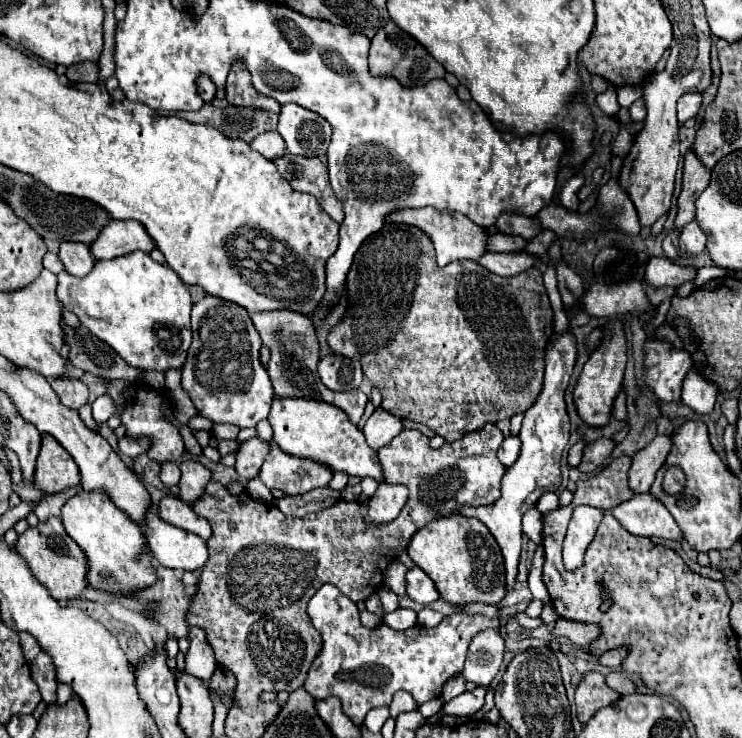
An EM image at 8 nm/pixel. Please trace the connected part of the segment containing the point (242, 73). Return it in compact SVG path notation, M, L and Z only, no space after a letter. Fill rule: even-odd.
M235 61L229 77L227 77L227 101L231 105L243 105L243 107L257 107L257 109L267 109L279 113L279 103L271 97L261 95L253 83L251 83L251 73L245 67L243 61Z

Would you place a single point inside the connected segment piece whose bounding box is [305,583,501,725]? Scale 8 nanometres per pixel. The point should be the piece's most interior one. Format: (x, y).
(363, 668)

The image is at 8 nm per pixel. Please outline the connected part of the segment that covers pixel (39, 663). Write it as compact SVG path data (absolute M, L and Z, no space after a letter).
M41 651L33 661L31 661L31 677L39 685L41 697L45 703L55 703L57 699L57 675L53 667L53 659L49 653Z

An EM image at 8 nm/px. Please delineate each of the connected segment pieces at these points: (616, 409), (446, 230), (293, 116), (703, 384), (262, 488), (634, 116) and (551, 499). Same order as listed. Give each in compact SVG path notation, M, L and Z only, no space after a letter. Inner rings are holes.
M621 389L621 391L616 397L612 413L616 419L624 421L626 420L627 410L626 410L626 395L624 389Z
M401 209L389 217L389 223L417 225L423 233L427 233L427 237L433 239L439 267L445 267L447 263L459 261L459 259L477 261L479 257L487 253L489 233L481 229L479 225L473 225L473 221L469 221L467 217L461 217L461 213L437 213L435 209Z
M295 103L281 107L277 133L283 137L289 153L303 157L323 157L331 141L331 125Z
M689 371L683 385L683 403L689 405L695 413L711 415L717 397L717 385L709 385L697 371Z
M259 477L252 479L247 485L248 495L261 503L271 504L274 500L271 491L262 483Z
M644 99L635 101L629 108L629 113L633 122L642 122L647 114Z
M544 492L537 502L537 507L541 513L546 513L559 507L559 497L554 492Z

